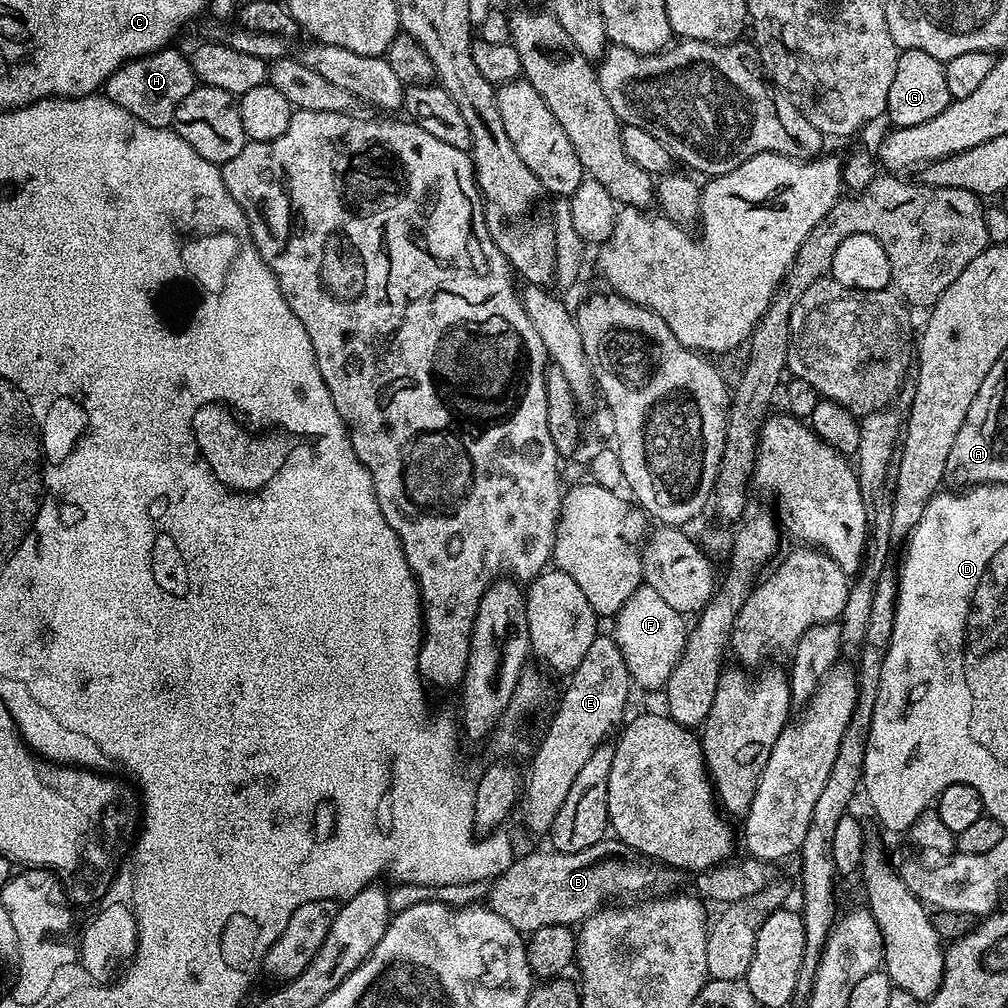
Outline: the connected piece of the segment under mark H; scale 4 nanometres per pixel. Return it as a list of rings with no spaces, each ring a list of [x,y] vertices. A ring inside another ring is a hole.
[[[169,46],[160,52],[152,52],[149,56],[141,56],[138,60],[130,60],[109,78],[102,89],[103,95],[110,98],[122,110],[134,114],[146,126],[166,128],[171,125],[174,110],[178,110],[178,102],[186,98],[198,86],[198,81],[192,69],[191,59]]]

